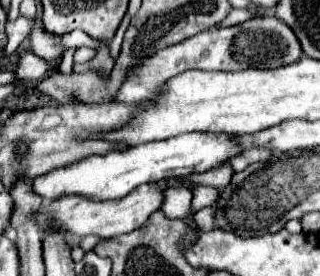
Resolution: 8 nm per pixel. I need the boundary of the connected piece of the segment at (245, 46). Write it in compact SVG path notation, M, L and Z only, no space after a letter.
M257 17L245 21L243 25L201 31L177 45L153 53L149 59L145 59L143 65L129 67L129 75L125 75L125 81L121 83L115 95L115 101L121 103L145 101L157 95L157 91L167 79L189 69L219 69L219 71L241 71L249 67L273 69L289 65L299 57L301 57L301 45L297 43L293 31L285 27L285 23L279 23L279 19L275 17Z

